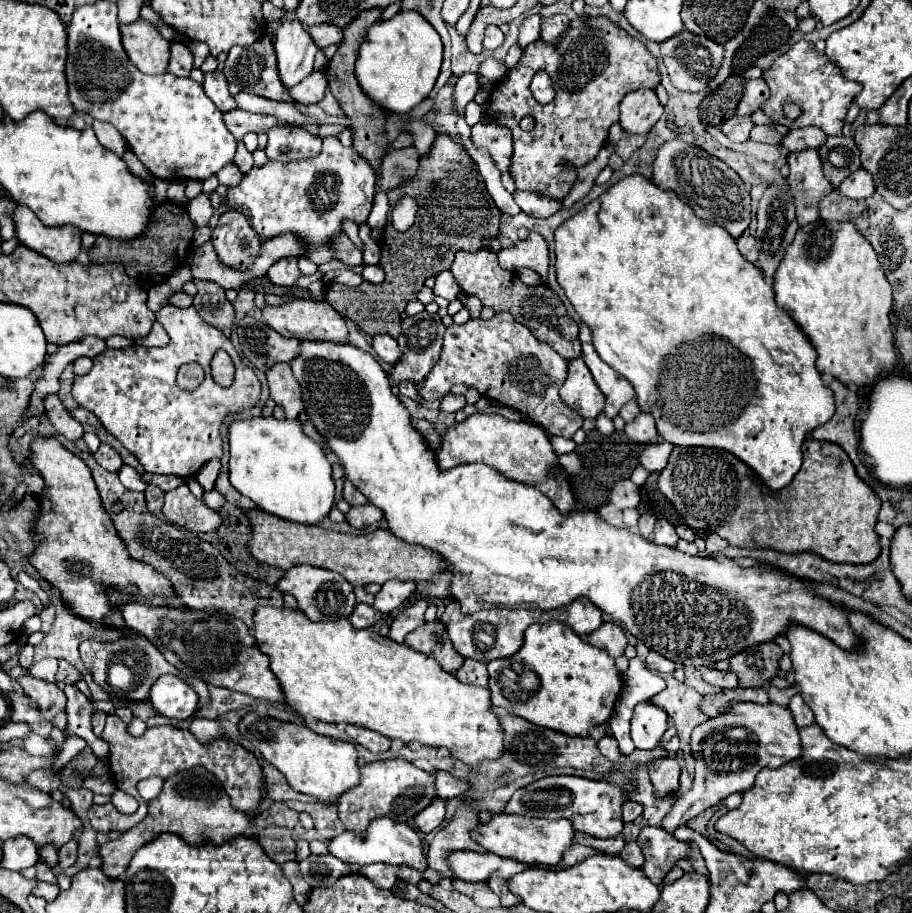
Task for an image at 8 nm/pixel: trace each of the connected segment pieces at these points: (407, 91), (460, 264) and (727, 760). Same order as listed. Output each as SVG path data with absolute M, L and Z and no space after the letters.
M401 10L391 20L375 22L361 44L355 76L361 90L383 110L407 114L421 104L435 86L443 58L443 44L435 28L415 10Z
M481 248L477 252L457 252L451 264L451 272L465 294L477 296L483 306L489 306L495 312L505 312L505 310L511 312L513 318L521 322L523 326L527 326L535 334L537 340L549 344L563 358L573 360L581 356L579 326L567 316L563 302L551 288L525 286L515 272L501 268L497 264L497 254L487 248Z
M755 702L733 704L721 716L699 724L693 730L689 744L695 758L693 788L679 796L673 810L663 818L661 828L667 832L673 832L677 826L695 818L705 808L719 804L729 794L749 790L761 768L777 768L801 756L801 738L789 708L781 708L771 702L765 706Z

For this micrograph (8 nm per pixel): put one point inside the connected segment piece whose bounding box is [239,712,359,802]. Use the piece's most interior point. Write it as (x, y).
(313, 764)

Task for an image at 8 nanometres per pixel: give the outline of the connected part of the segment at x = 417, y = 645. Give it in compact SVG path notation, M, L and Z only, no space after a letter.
M441 620L425 622L405 638L405 644L417 652L433 656L447 672L455 672L463 664L463 658L453 648L453 642L449 640Z

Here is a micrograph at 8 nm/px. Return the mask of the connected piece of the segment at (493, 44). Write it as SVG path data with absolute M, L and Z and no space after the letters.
M491 24L491 26L485 30L483 46L485 46L487 50L495 50L497 46L503 44L503 40L505 40L505 36L503 36L503 32L499 30L499 26L493 26L493 24Z

